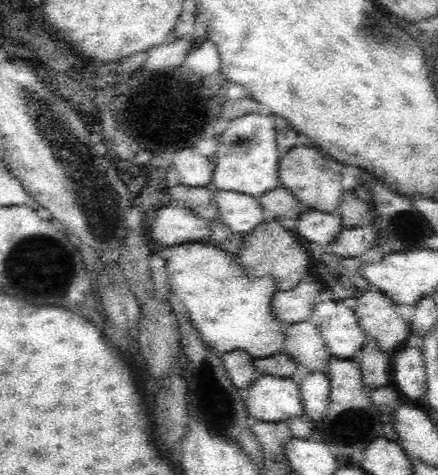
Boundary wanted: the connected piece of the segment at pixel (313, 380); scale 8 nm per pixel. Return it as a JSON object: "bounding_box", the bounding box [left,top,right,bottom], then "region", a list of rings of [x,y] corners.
{"bounding_box":[300,373,330,423],"region":[[[310,373],[304,381],[300,381],[300,387],[302,387],[304,415],[308,415],[316,423],[324,421],[324,415],[328,413],[328,405],[330,405],[328,375],[326,373]]]}

